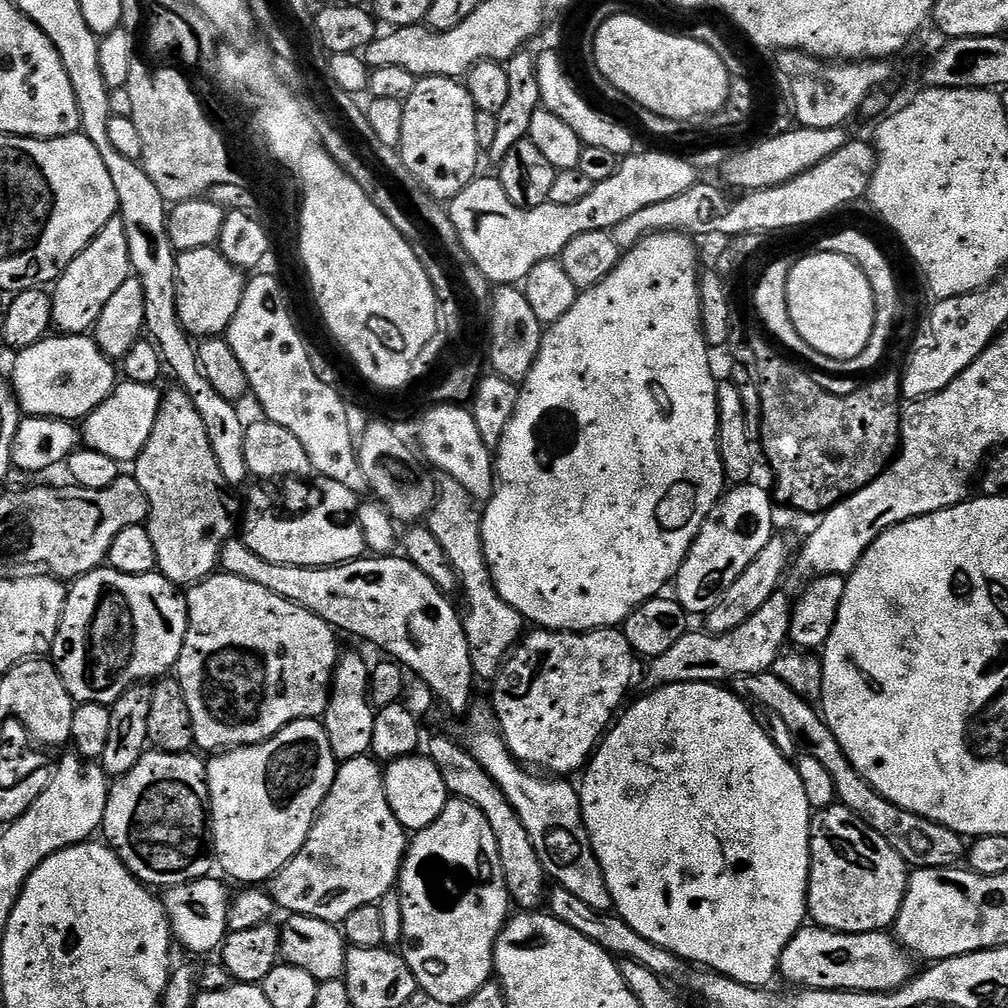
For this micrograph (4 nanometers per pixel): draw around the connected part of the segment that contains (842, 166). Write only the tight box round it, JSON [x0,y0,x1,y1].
[610,138,876,250]

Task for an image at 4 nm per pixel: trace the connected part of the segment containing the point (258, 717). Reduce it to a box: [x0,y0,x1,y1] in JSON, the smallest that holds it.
[174,574,342,754]

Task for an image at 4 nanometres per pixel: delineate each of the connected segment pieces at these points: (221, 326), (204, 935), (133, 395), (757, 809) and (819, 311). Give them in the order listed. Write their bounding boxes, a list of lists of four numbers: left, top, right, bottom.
[[176,247,245,338],[163,879,230,953],[80,381,161,464],[578,683,814,989],[788,250,874,360]]

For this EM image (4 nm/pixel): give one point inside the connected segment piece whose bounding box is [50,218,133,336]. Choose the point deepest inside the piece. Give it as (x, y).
(79, 295)

